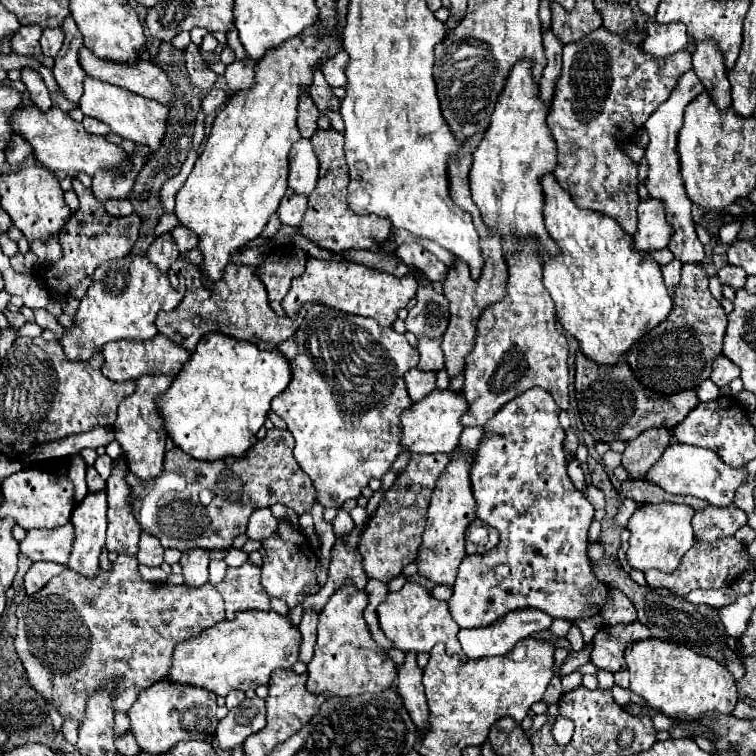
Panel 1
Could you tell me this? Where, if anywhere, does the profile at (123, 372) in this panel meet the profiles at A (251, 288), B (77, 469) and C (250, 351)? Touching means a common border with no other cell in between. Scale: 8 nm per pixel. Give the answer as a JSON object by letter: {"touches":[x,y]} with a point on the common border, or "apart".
{"A":{"touches":[175,342]},"B":"apart","C":{"touches":[183,367]}}

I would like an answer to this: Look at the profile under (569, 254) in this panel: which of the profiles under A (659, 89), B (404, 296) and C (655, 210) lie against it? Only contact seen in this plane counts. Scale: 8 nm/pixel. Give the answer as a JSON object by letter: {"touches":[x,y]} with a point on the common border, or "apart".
{"A":{"touches":[590,209]},"B":"apart","C":{"touches":[636,248]}}

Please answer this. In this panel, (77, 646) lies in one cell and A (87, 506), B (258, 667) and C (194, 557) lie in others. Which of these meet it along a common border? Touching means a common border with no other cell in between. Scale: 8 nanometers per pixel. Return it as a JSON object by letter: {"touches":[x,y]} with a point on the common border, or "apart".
{"A":{"touches":[82,574]},"B":{"touches":[188,638]},"C":{"touches":[195,586]}}

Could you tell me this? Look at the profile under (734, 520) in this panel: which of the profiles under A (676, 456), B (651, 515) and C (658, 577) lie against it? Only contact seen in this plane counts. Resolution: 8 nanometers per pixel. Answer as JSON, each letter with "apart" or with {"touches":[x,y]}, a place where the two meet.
{"A":{"touches":[721,506]},"B":{"touches":[692,526]},"C":{"touches":[715,541]}}

